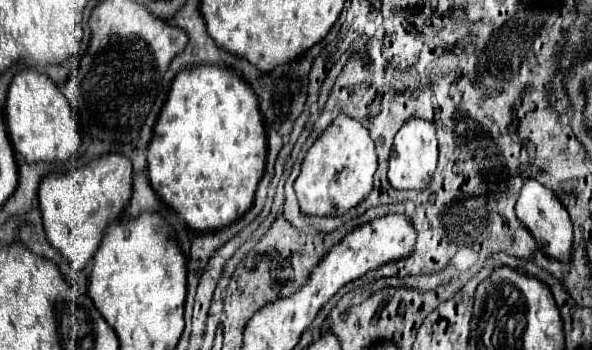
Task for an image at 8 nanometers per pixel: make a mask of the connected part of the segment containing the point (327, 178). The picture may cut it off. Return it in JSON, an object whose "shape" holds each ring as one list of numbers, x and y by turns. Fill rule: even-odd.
{"shape":[[344,112,338,114,306,152,300,176,294,182,300,210,308,216,336,216,348,212,370,194,376,168,376,150,368,130]]}

